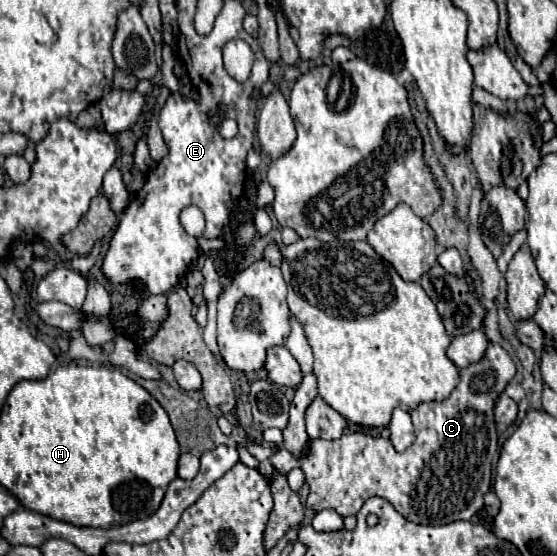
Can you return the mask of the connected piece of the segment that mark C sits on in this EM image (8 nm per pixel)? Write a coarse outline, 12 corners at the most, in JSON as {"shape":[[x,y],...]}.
{"shape":[[492,342],[416,440],[312,440],[306,504],[356,516],[380,496],[416,524],[470,520],[492,484],[494,404],[514,374]]}

